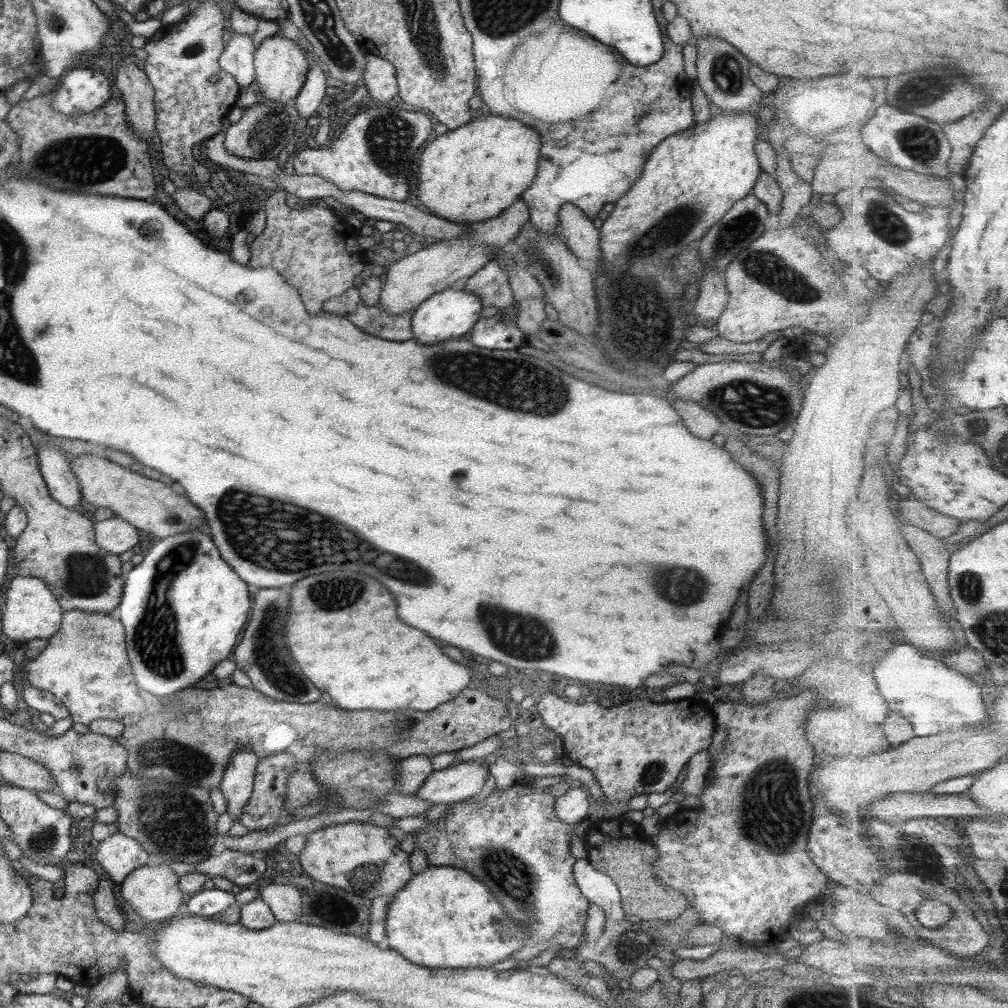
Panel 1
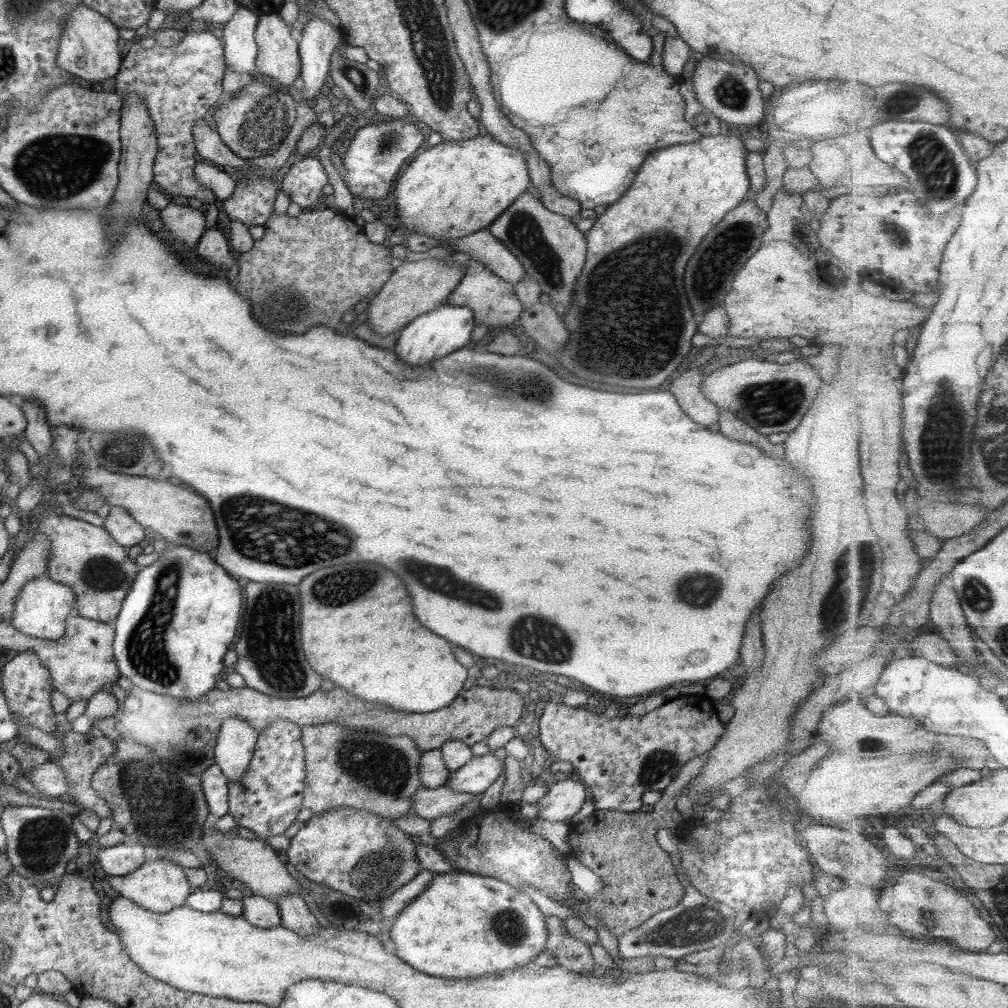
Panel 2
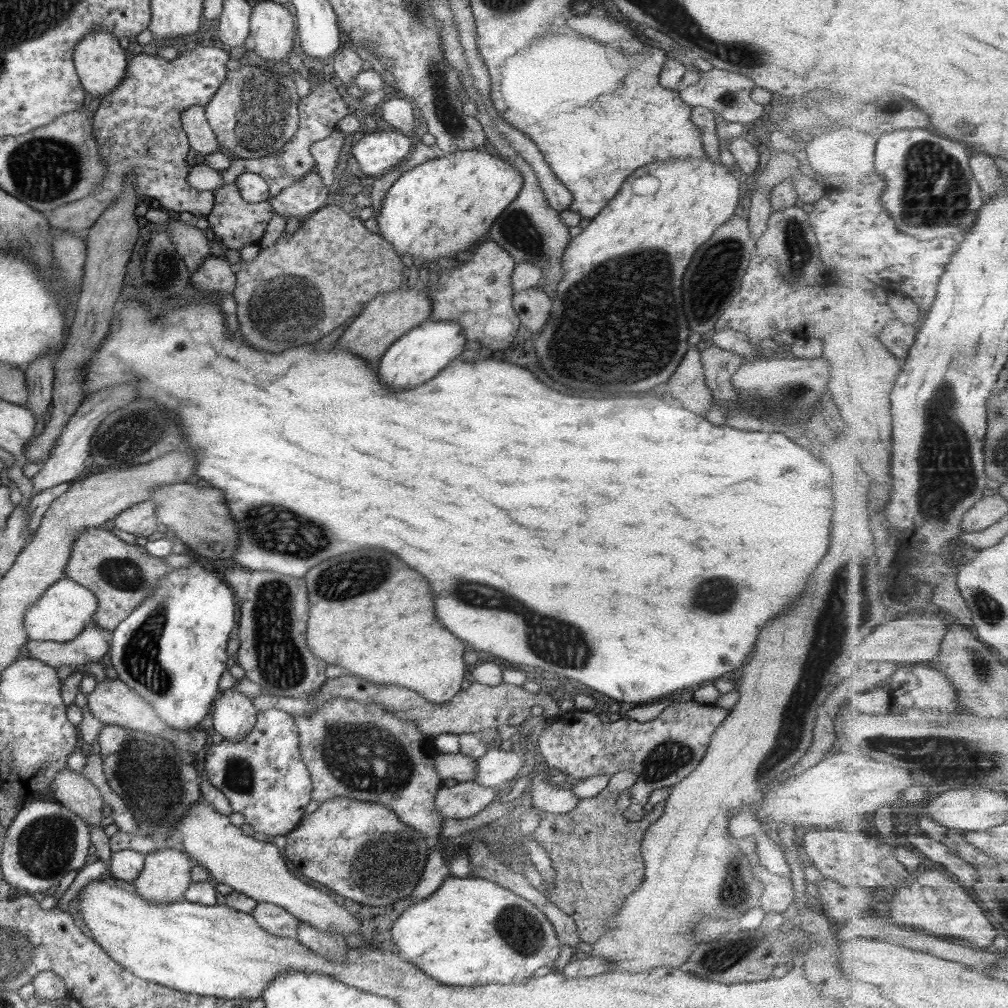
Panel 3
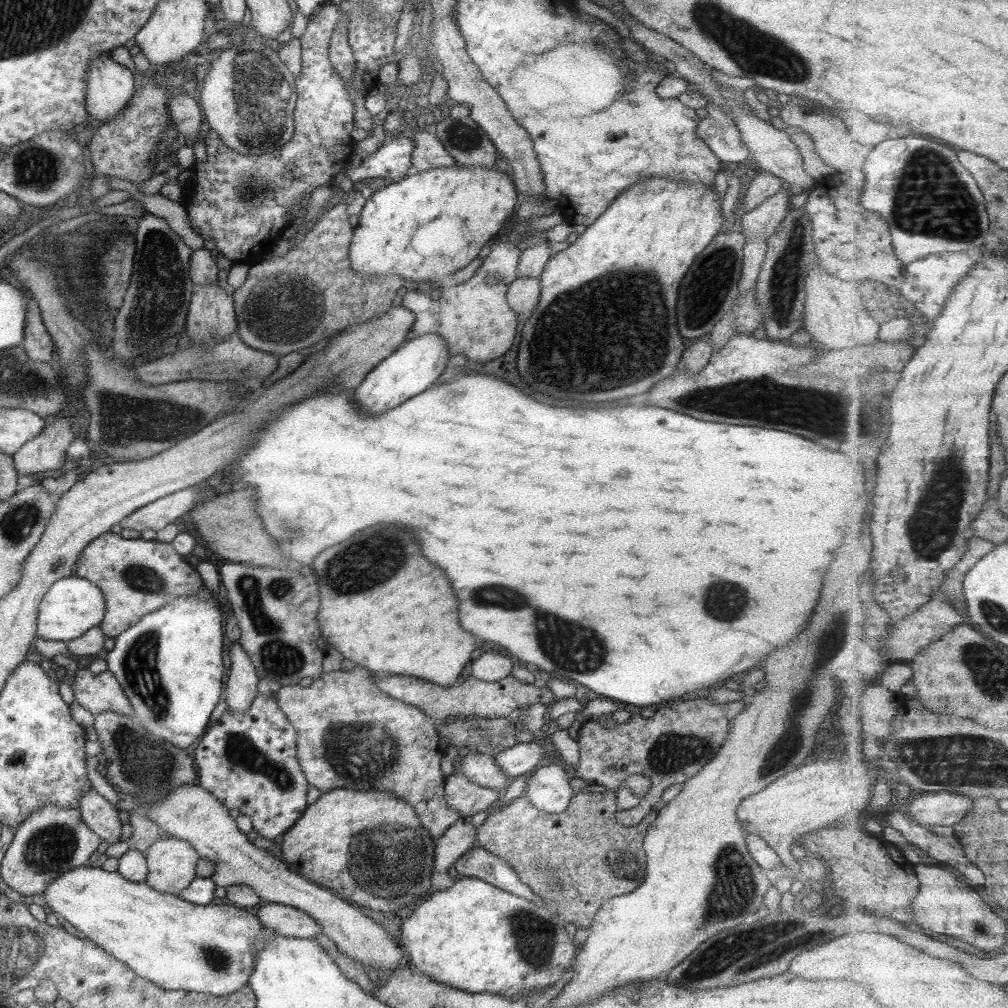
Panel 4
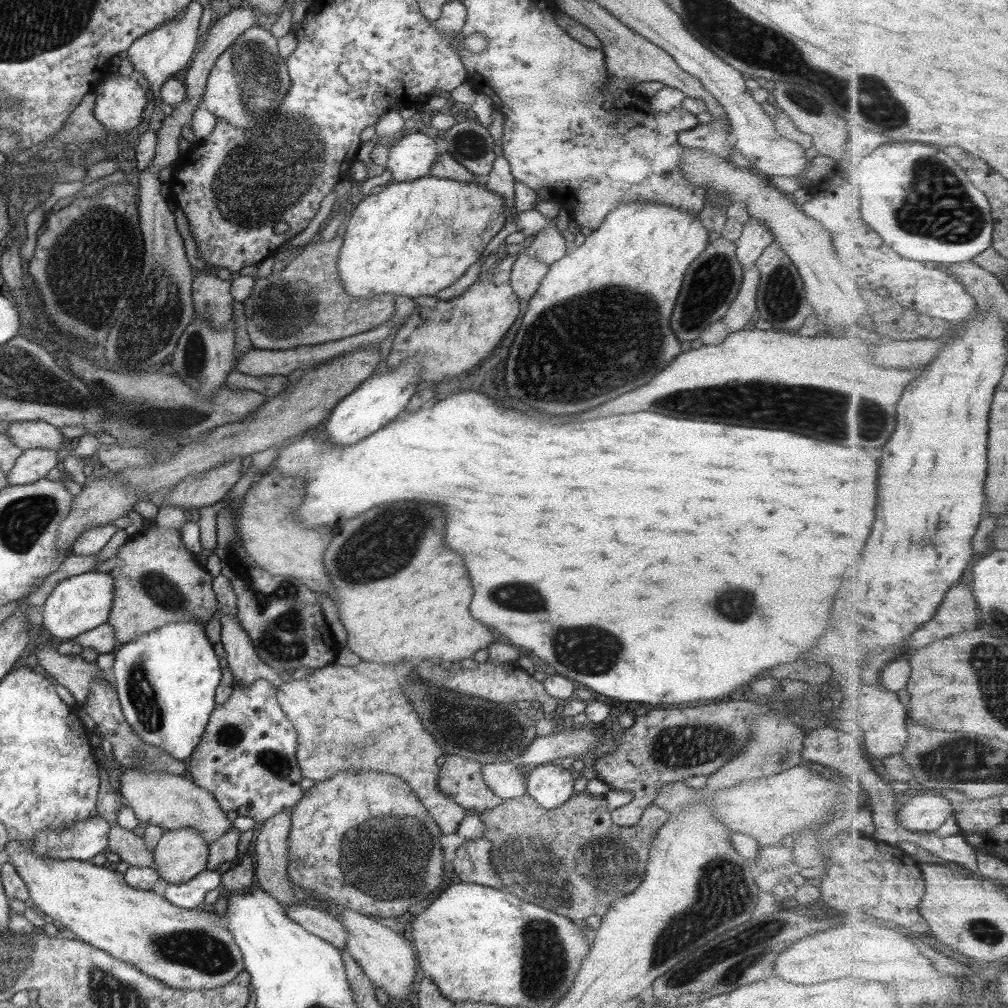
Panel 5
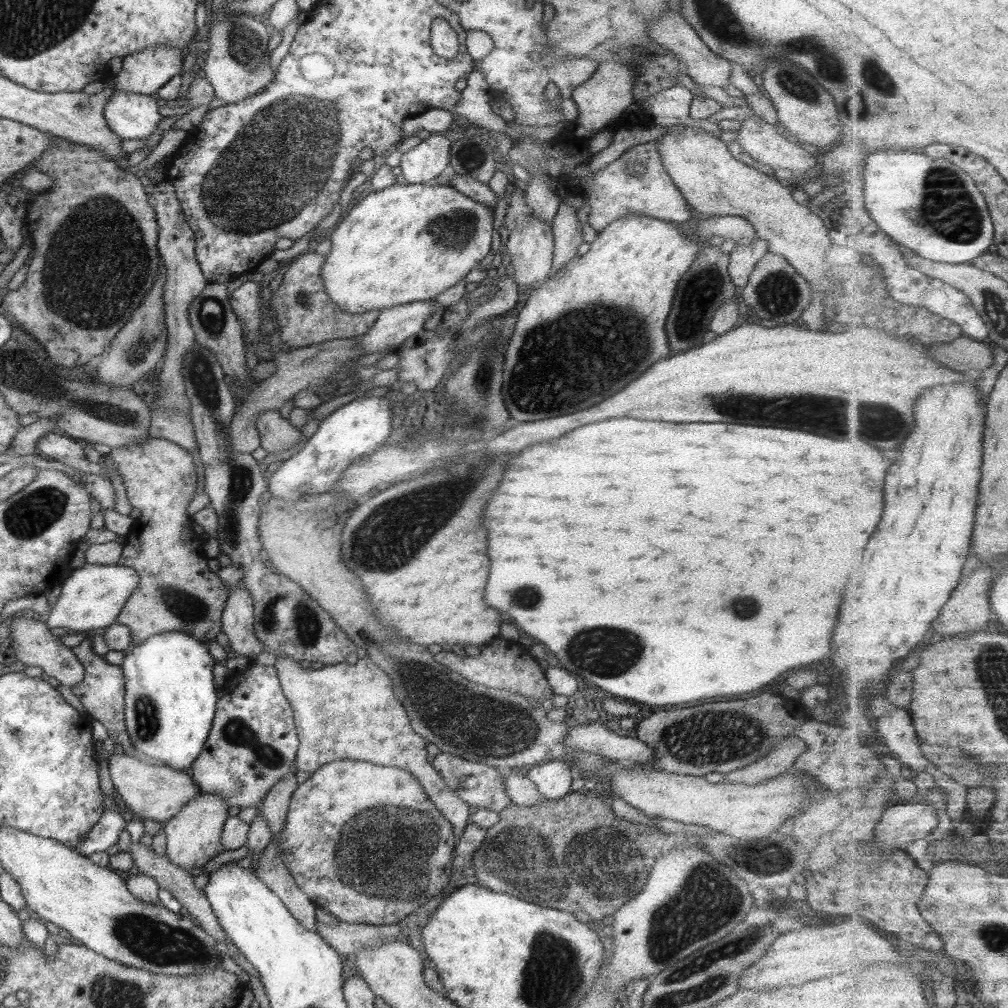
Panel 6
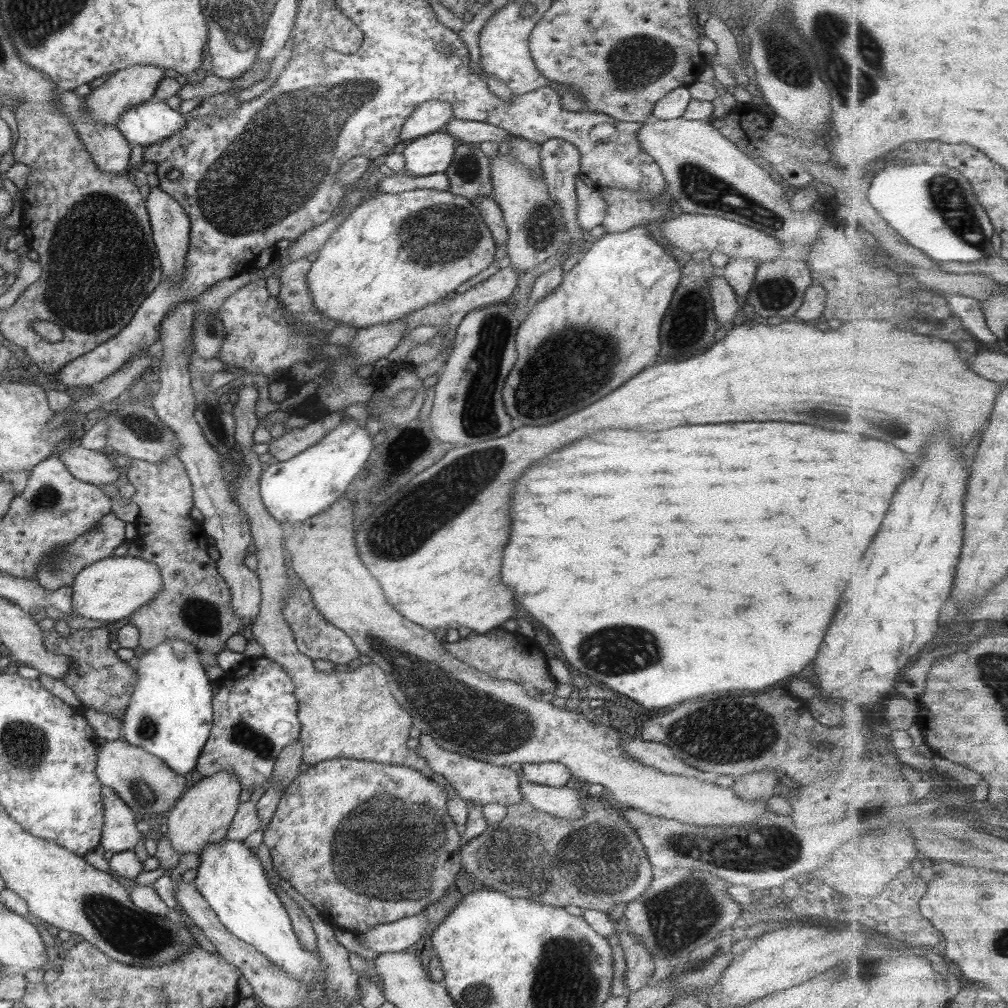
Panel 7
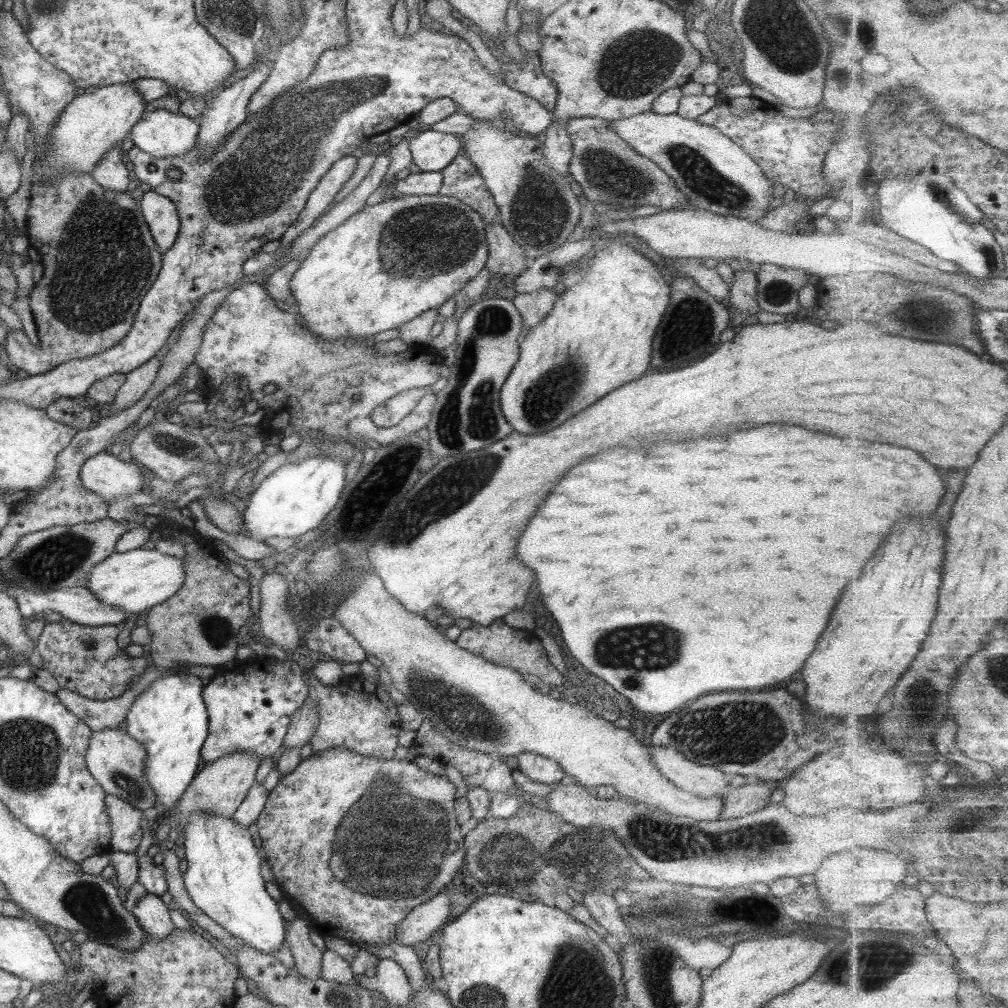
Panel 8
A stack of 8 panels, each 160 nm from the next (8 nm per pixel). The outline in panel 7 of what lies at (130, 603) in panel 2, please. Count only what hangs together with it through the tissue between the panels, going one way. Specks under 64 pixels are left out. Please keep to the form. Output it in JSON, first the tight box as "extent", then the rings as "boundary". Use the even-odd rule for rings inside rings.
{"extent":[121,640,214,777],"boundary":[[[165,640],[135,658],[135,687],[121,721],[121,739],[159,758],[175,774],[185,777],[199,759],[212,726],[214,685],[206,678],[193,646]]]}

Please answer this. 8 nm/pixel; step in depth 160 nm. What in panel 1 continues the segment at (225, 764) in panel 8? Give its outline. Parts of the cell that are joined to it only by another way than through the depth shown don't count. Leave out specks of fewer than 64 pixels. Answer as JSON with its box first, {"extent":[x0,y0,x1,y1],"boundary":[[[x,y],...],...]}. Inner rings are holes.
{"extent":[120,863,182,922],"boundary":[[[169,863],[156,866],[143,865],[132,870],[120,884],[120,894],[127,904],[146,921],[161,922],[181,914],[182,890],[178,887],[180,876],[173,873]]]}

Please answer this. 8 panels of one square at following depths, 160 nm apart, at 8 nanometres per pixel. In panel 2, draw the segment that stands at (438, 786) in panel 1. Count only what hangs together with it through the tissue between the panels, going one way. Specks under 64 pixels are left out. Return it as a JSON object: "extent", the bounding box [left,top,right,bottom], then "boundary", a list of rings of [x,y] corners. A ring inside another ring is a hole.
{"extent":[445,752,504,793],"boundary":[[[489,752],[482,757],[472,756],[461,768],[450,773],[445,786],[462,793],[482,793],[504,772],[504,764],[495,758],[495,754]]]}

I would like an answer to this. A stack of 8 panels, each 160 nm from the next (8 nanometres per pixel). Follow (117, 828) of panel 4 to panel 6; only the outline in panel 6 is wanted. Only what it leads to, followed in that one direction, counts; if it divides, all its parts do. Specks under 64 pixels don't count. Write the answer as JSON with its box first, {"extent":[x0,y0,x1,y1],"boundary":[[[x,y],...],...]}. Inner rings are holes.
{"extent":[127,842,229,947],"boundary":[[[131,842],[127,852],[132,856],[135,868],[149,878],[152,878],[159,889],[167,890],[171,896],[180,904],[181,908],[185,908],[188,914],[193,916],[196,924],[201,927],[211,938],[216,940],[221,947],[225,942],[229,942],[226,932],[220,927],[214,912],[211,910],[210,904],[202,890],[195,887],[192,876],[185,870],[176,867],[168,861],[166,856],[155,854],[150,847],[141,845],[138,842]]]}

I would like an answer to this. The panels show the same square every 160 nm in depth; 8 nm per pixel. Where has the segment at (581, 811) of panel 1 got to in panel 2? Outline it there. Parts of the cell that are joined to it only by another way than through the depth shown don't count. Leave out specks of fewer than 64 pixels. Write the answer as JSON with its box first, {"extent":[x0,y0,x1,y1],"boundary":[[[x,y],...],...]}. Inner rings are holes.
{"extent":[535,781,587,822],"boundary":[[[557,781],[550,784],[544,796],[535,803],[537,817],[551,822],[576,819],[587,796],[587,790],[580,781]]]}

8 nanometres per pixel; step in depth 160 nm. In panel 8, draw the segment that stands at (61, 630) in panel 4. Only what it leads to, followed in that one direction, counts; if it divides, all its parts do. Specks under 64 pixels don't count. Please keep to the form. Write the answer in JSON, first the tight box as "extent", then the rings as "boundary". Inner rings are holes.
{"extent":[85,548,184,613],"boundary":[[[136,548],[125,552],[114,552],[99,561],[88,572],[85,588],[89,589],[101,603],[117,607],[129,613],[139,613],[171,598],[184,581],[182,560],[157,549]]]}

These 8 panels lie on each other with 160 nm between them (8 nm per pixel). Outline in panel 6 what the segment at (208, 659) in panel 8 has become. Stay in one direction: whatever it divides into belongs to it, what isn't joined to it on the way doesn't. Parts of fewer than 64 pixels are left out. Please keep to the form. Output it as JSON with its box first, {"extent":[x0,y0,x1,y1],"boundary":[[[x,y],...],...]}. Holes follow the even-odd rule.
{"extent":[104,437,229,646],"boundary":[[[150,437],[139,444],[113,448],[104,460],[112,464],[121,477],[129,504],[140,511],[137,518],[138,539],[136,542],[124,542],[117,562],[136,572],[138,585],[117,615],[116,623],[130,630],[131,646],[143,644],[147,637],[155,633],[171,631],[186,633],[187,636],[204,643],[221,640],[220,618],[229,590],[221,583],[217,574],[207,568],[207,557],[202,549],[205,543],[194,533],[193,521],[186,511],[190,500],[196,494],[197,476],[192,454],[169,440]]]}

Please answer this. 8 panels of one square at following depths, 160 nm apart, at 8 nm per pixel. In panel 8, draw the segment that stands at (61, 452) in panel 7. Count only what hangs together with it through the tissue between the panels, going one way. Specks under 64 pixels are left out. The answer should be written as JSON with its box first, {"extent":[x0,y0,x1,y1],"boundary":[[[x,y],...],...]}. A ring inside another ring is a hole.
{"extent":[79,452,146,500],"boundary":[[[105,452],[89,456],[81,465],[79,478],[83,488],[103,500],[115,500],[144,490],[146,473],[126,456],[114,457]]]}

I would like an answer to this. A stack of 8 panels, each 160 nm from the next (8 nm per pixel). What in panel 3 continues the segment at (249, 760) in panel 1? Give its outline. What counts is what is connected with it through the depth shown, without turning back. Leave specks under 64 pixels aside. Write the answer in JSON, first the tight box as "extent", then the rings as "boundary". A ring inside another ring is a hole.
{"extent":[211,687,255,744],"boundary":[[[232,687],[219,692],[211,710],[214,732],[233,744],[245,738],[245,733],[255,726],[255,706],[247,696],[243,696]]]}

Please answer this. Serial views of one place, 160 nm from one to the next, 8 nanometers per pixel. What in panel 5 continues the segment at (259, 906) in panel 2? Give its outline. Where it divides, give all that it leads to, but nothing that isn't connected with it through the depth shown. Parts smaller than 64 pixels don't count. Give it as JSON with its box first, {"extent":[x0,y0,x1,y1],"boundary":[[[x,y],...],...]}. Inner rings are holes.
{"extent":[284,904,347,951],"boundary":[[[289,904],[284,911],[301,928],[327,941],[339,951],[346,945],[347,931],[333,915],[321,908],[311,908],[306,905]]]}

